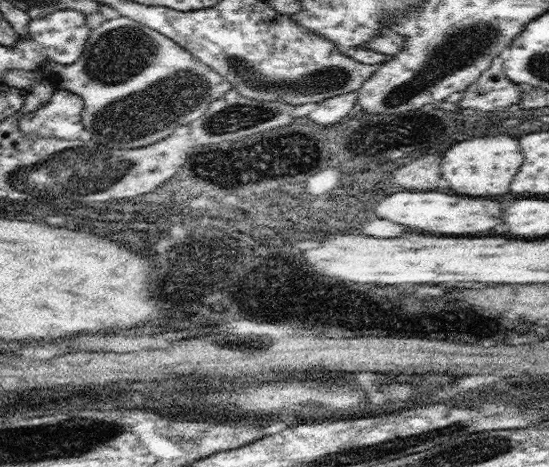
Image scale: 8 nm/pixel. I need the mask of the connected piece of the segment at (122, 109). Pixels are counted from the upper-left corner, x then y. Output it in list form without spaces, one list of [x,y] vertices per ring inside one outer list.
[[[128,17],[104,20],[102,25],[91,29],[90,36],[80,58],[64,65],[44,61],[40,66],[44,79],[57,89],[80,95],[83,102],[81,119],[86,136],[99,147],[132,149],[148,146],[168,137],[176,127],[187,125],[205,114],[210,102],[232,89],[226,77],[204,64],[171,38],[160,34]]]

